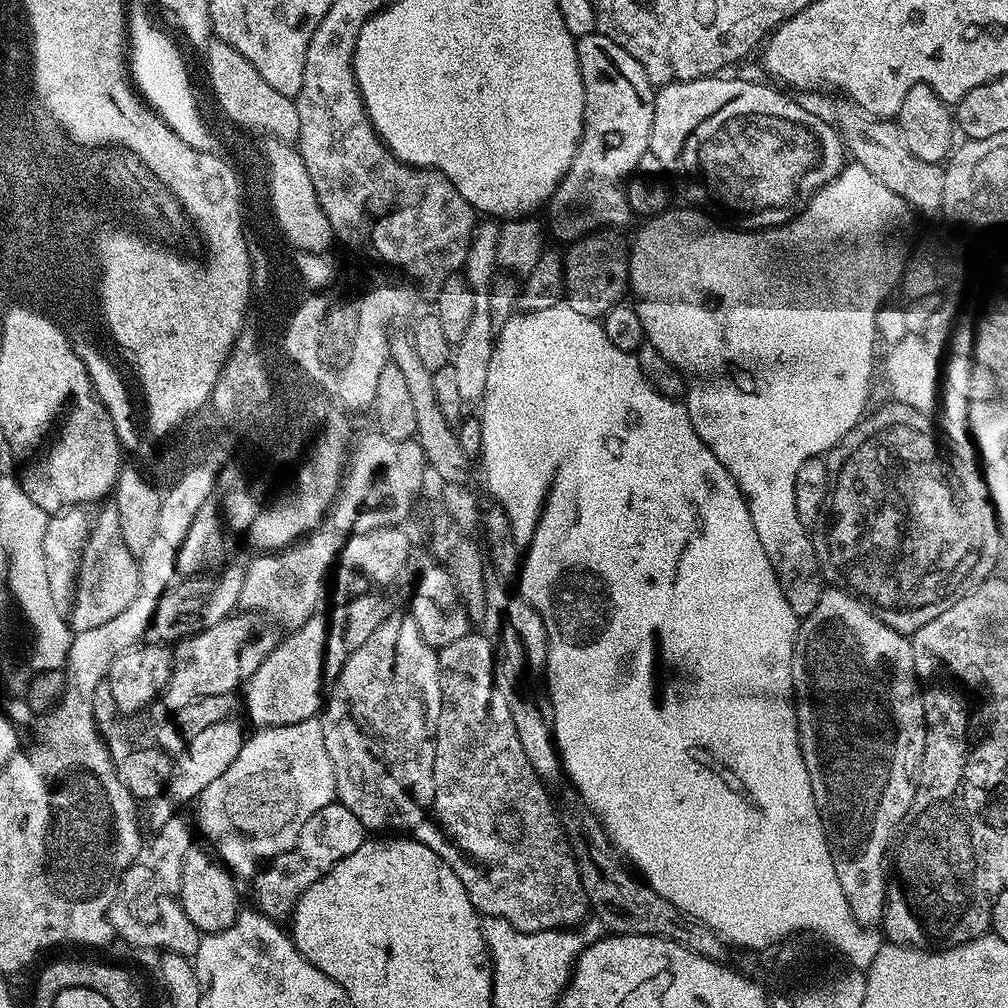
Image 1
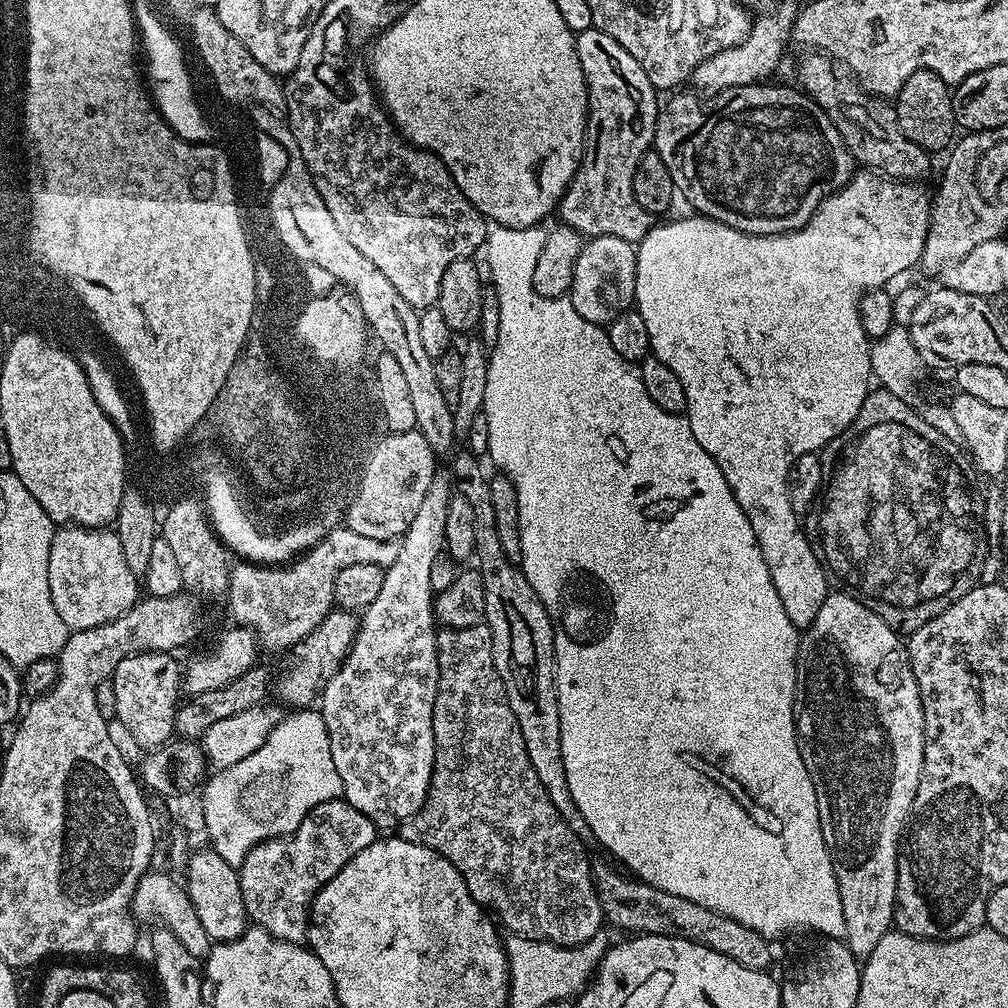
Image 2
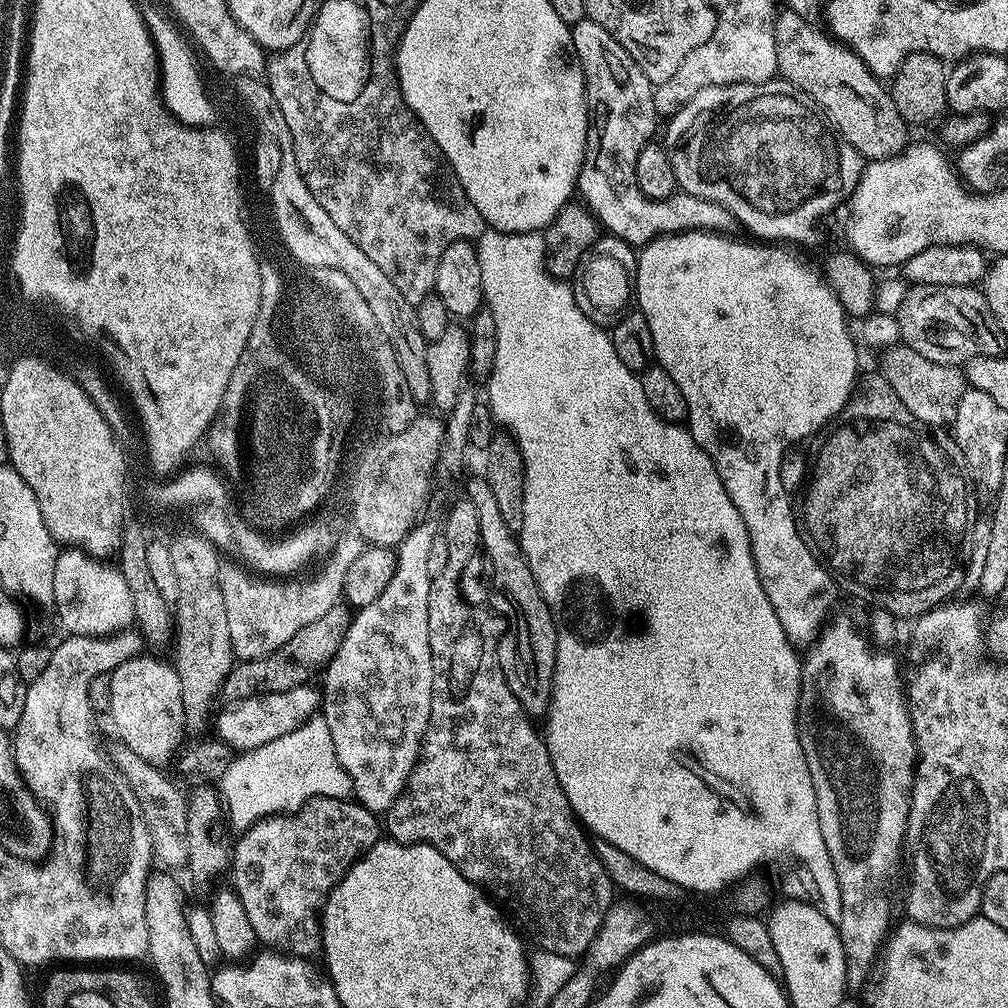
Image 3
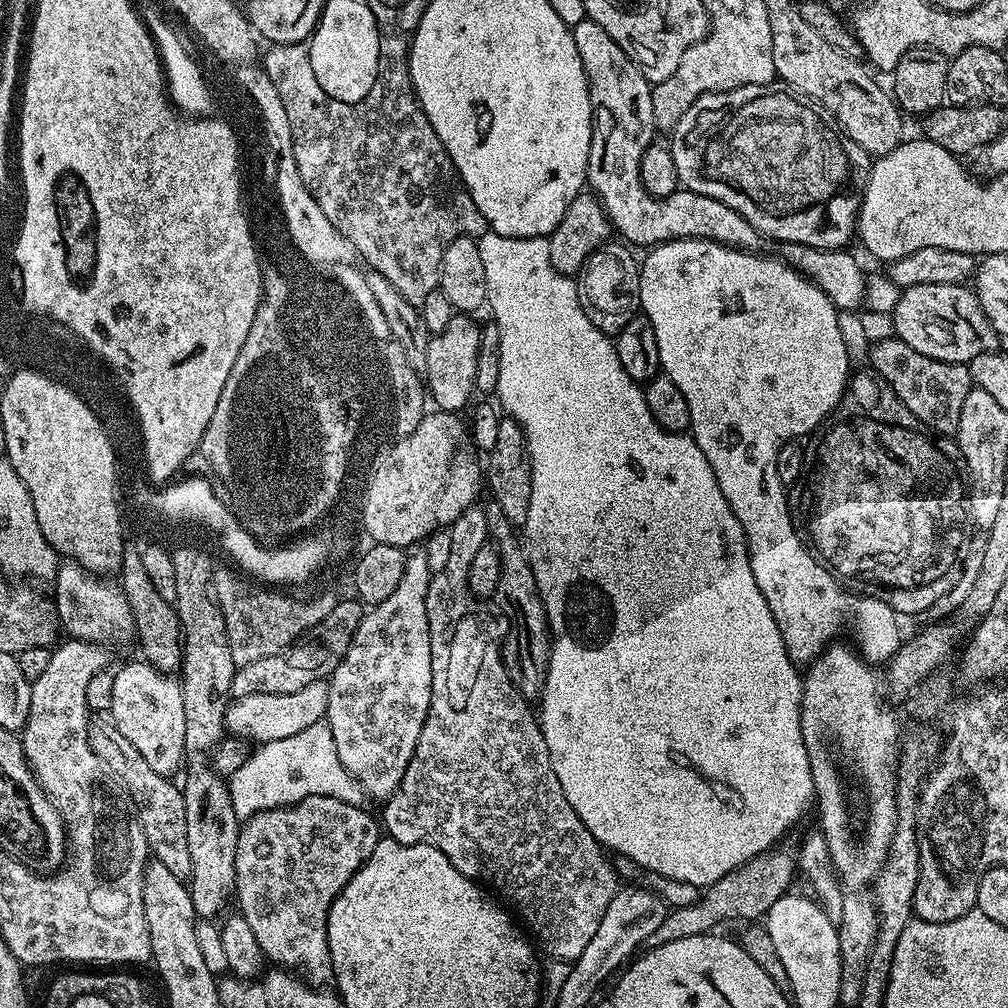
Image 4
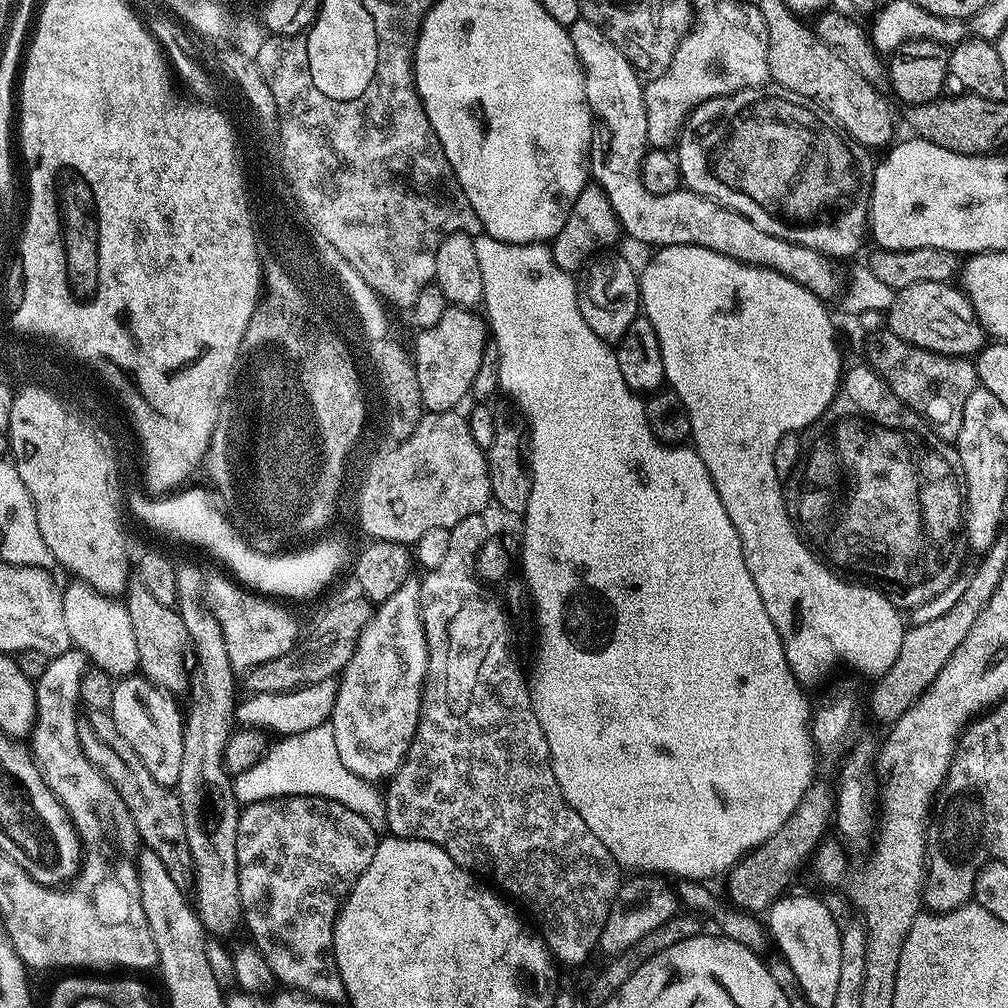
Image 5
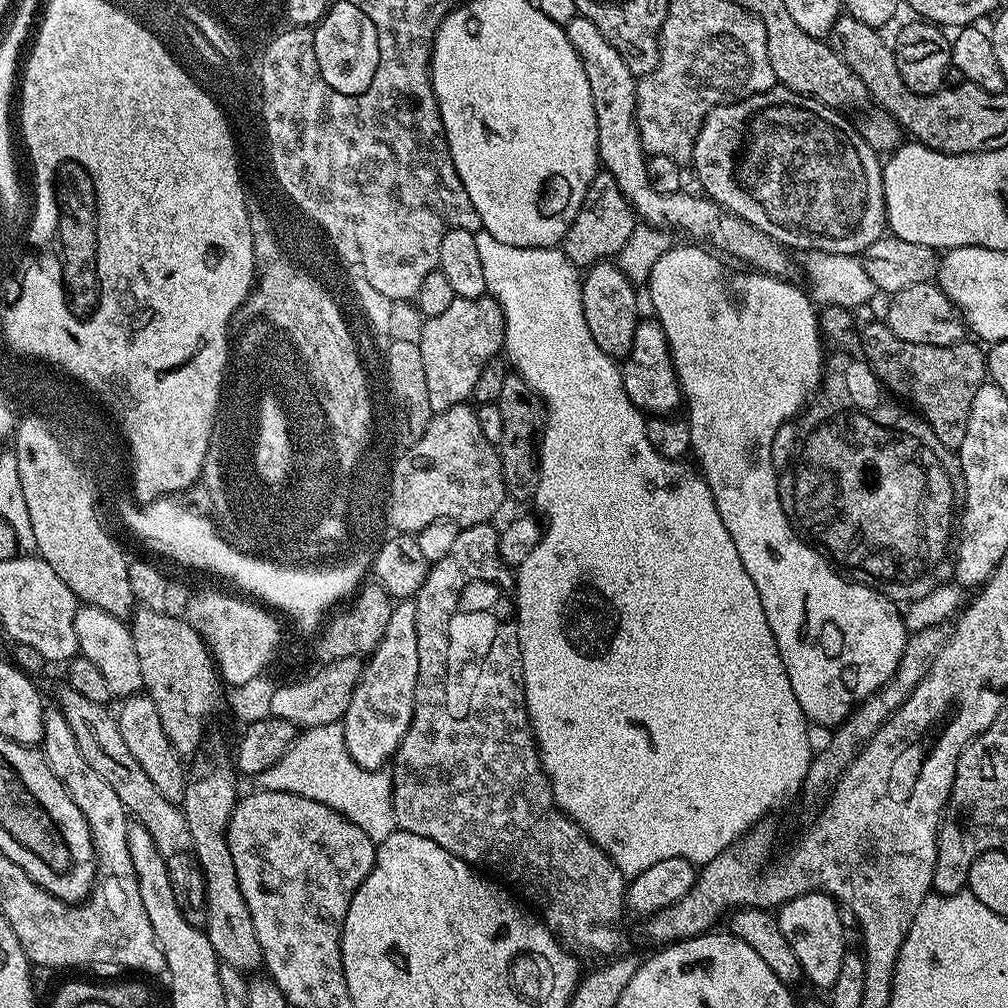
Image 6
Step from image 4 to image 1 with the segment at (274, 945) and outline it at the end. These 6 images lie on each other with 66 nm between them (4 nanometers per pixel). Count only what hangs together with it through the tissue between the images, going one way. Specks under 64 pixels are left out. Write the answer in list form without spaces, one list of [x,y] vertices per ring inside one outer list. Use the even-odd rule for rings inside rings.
[[[339,802],[322,806],[322,810],[318,810],[318,814],[314,814],[314,818],[310,818],[306,822],[306,826],[302,826],[295,846],[280,856],[272,857],[257,871],[250,884],[252,896],[256,899],[255,911],[261,912],[263,916],[269,916],[271,920],[277,922],[287,921],[291,917],[292,911],[296,909],[298,898],[302,898],[302,894],[306,894],[306,890],[310,890],[310,886],[314,886],[314,882],[318,882],[318,878],[325,876],[339,860],[346,858],[346,854],[354,854],[354,850],[358,850],[358,846],[362,846],[365,839],[366,830],[362,826],[362,822],[358,822],[358,818],[354,818],[354,810],[346,810],[346,806]]]

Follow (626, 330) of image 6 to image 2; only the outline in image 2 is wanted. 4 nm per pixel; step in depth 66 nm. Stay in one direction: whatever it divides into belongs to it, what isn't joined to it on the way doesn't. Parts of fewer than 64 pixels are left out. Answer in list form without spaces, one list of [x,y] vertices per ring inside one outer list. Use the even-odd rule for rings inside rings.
[[[593,236],[578,254],[570,289],[574,310],[586,322],[607,326],[615,316],[633,307],[636,299],[636,248],[630,242],[613,236]]]

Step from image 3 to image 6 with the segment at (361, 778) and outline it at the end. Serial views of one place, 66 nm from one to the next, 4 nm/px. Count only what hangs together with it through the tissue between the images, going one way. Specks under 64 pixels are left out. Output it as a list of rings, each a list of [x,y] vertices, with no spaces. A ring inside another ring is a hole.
[[[401,600],[393,607],[382,638],[367,657],[360,680],[354,686],[350,706],[344,712],[342,723],[346,750],[358,766],[380,770],[387,760],[389,763],[395,757],[410,726],[417,680],[416,606],[412,600]]]

